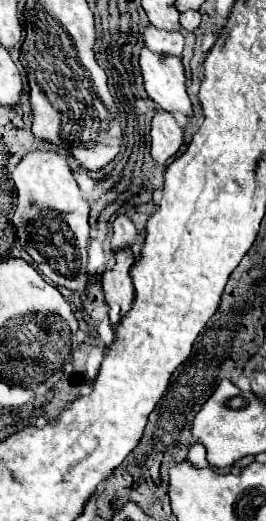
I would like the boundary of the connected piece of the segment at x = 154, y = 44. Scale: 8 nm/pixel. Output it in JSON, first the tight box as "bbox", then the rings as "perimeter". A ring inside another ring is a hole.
{"bbox":[143,26,183,58],"perimeter":[[[147,26],[143,38],[145,38],[145,46],[151,52],[181,58],[181,52],[183,52],[183,34],[181,32],[167,32],[167,30],[157,30],[155,26]]]}

